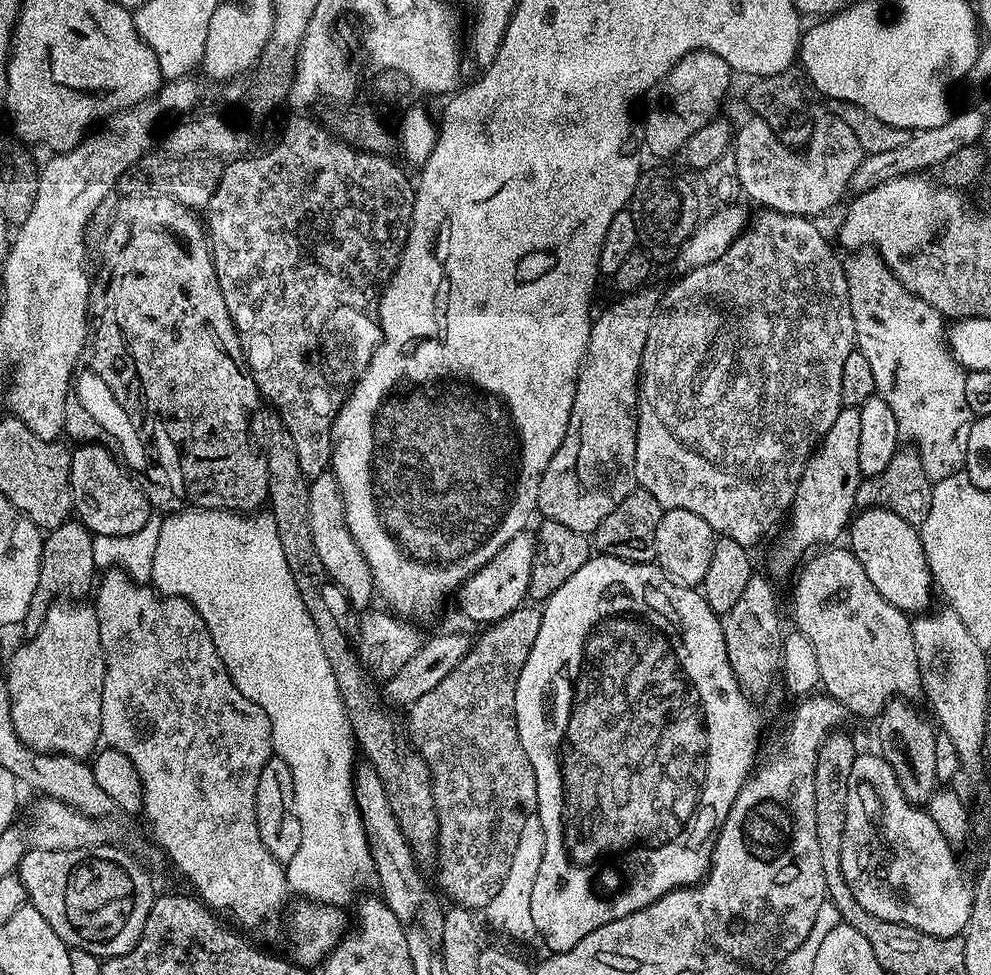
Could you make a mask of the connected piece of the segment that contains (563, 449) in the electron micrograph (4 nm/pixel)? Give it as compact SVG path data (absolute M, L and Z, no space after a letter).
M641 290L620 298L613 308L597 315L592 322L590 338L584 361L574 390L574 406L570 410L570 422L562 438L562 446L550 458L538 486L536 506L544 520L562 522L570 530L581 534L595 533L596 527L638 485L636 482L636 421L638 419L638 381L641 379L642 350L646 350L646 334L656 316L657 293Z

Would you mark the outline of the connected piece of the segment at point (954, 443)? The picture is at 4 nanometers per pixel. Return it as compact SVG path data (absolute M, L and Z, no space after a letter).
M860 250L851 256L853 257L849 261L845 261L844 273L847 278L851 317L854 318L854 346L865 355L866 362L873 371L877 395L882 397L894 415L895 425L898 426L897 437L903 443L915 447L922 458L922 468L932 483L963 471L967 441L975 416L967 405L967 373L948 351L945 317L936 307L905 290L879 253Z

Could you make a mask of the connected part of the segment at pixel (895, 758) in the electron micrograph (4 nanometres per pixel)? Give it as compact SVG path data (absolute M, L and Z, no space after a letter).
M904 698L889 699L875 721L876 740L880 743L879 755L891 766L902 794L911 804L924 806L932 791L938 787L934 774L934 738L937 729L933 721L927 715L924 717L912 704L915 703Z

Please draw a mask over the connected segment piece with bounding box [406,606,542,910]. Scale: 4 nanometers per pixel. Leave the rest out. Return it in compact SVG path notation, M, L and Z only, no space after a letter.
M521 606L515 608L510 614L503 616L502 619L495 620L493 624L487 625L481 631L484 633L480 637L478 635L475 637L472 648L466 654L466 658L462 658L462 662L458 662L458 666L454 666L454 670L450 670L450 674L446 674L446 678L442 678L442 682L438 682L438 686L434 686L434 690L430 690L430 694L422 694L422 698L418 698L418 702L414 702L407 709L407 739L415 752L423 758L432 775L432 794L436 803L438 820L438 834L436 835L437 854L434 869L436 880L434 879L434 884L445 897L448 895L452 899L451 903L453 905L462 908L473 910L479 910L479 908L480 910L487 909L490 898L494 898L494 894L498 894L498 889L502 886L502 878L506 878L506 873L510 871L510 862L514 862L514 850L518 849L519 834L522 833L522 826L525 825L527 816L535 813L536 810L538 786L534 778L534 766L530 766L530 758L526 758L526 750L522 750L522 742L518 738L516 711L514 710L514 690L516 689L516 680L526 666L526 658L530 658L530 650L534 646L534 638L538 638L538 626L542 626L540 614L541 609L539 607Z

